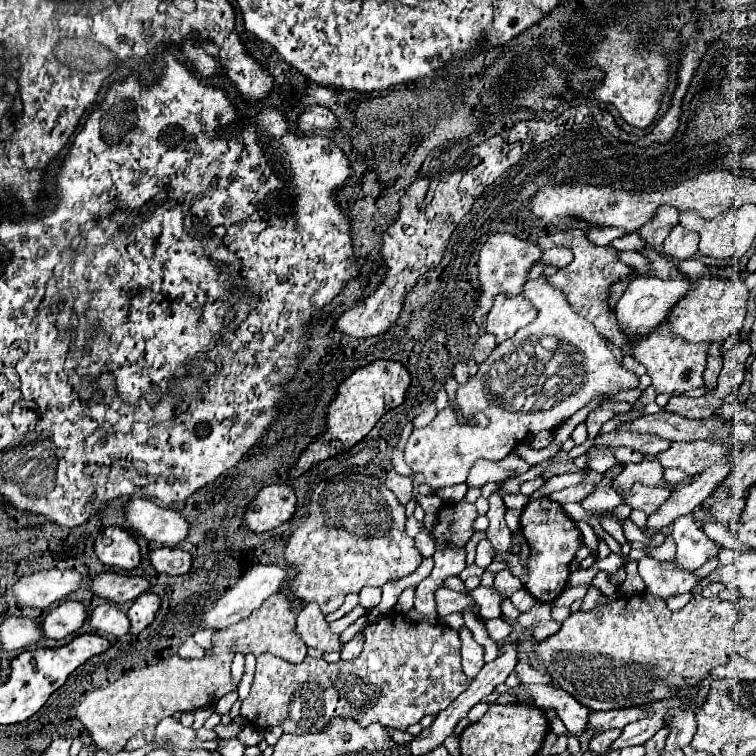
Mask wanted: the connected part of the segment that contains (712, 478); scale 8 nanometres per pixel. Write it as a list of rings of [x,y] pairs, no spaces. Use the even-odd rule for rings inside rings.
[[[715,464],[707,468],[695,482],[677,486],[677,492],[673,492],[673,496],[659,508],[659,512],[649,516],[647,526],[655,530],[655,536],[649,536],[649,542],[663,544],[663,528],[669,526],[675,518],[691,514],[693,508],[701,506],[703,500],[711,496],[713,488],[717,488],[717,484],[721,484],[721,480],[729,474],[729,468],[731,464]]]

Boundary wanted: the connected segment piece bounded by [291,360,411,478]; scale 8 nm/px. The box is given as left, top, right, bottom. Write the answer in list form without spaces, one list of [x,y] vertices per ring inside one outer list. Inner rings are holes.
[[[375,360],[373,364],[369,364],[369,368],[359,368],[357,372],[353,372],[353,376],[349,376],[349,380],[341,382],[341,388],[337,390],[337,400],[333,400],[333,404],[329,406],[327,432],[323,432],[323,436],[301,454],[301,460],[293,468],[291,476],[297,478],[297,476],[305,474],[313,464],[319,464],[327,458],[333,458],[341,452],[351,450],[357,442],[361,442],[371,432],[371,428],[377,424],[377,420],[383,414],[387,414],[391,408],[397,408],[399,404],[405,402],[409,384],[411,384],[411,374],[399,362]],[[331,440],[341,440],[341,452],[335,452],[329,446]]]

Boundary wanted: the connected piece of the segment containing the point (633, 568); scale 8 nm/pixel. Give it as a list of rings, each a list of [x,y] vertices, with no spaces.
[[[627,560],[627,562],[625,562],[627,578],[625,578],[625,582],[621,584],[625,596],[629,596],[629,594],[641,594],[641,592],[645,590],[645,584],[643,584],[639,572],[637,572],[637,564],[639,564],[637,560]]]

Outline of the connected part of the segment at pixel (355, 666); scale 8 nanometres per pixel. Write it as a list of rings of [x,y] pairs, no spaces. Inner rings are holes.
[[[389,612],[379,624],[373,624],[365,632],[365,648],[355,660],[339,660],[327,664],[323,658],[305,658],[305,664],[285,664],[277,656],[259,656],[255,680],[251,684],[249,696],[241,702],[241,716],[259,728],[281,726],[285,734],[307,734],[321,732],[333,718],[353,718],[359,726],[369,726],[379,722],[387,728],[405,732],[411,724],[417,724],[427,714],[437,714],[445,710],[461,692],[471,684],[461,668],[461,640],[459,632],[445,624],[411,622],[405,614]]]

